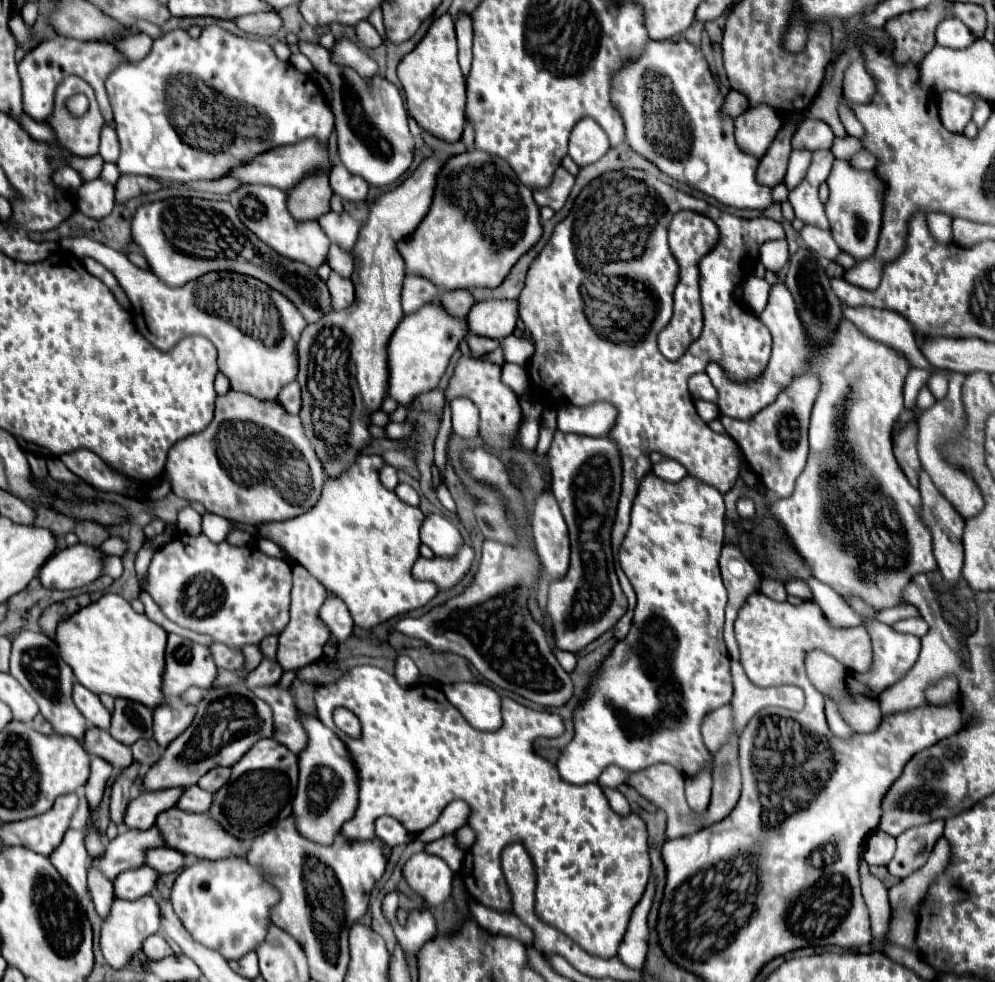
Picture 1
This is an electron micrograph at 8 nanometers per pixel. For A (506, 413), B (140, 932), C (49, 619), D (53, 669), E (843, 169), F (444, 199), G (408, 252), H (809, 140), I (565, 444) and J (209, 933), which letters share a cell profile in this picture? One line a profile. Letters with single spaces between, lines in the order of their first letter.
A
B
C
D
E
F G
H
I
J

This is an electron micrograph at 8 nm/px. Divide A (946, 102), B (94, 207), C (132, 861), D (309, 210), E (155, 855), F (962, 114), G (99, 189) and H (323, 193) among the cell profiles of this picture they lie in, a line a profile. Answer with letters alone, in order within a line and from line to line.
A F
B G
C
D H
E

